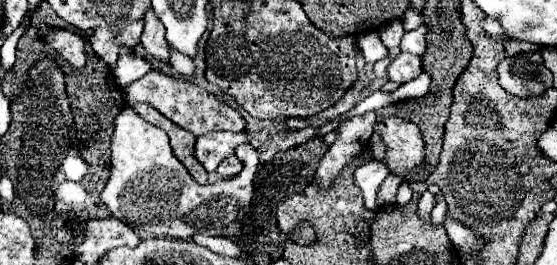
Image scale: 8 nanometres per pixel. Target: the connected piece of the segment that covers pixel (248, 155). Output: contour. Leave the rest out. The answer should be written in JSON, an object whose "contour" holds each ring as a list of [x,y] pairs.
{"contour":[[[125,106],[115,118],[111,176],[101,192],[101,200],[113,218],[123,220],[131,228],[155,234],[157,238],[191,238],[195,234],[233,238],[247,216],[259,164],[257,150],[251,144],[239,144],[235,156],[239,156],[243,164],[243,170],[235,178],[201,186],[173,156],[167,132],[143,120],[131,106]]]}

